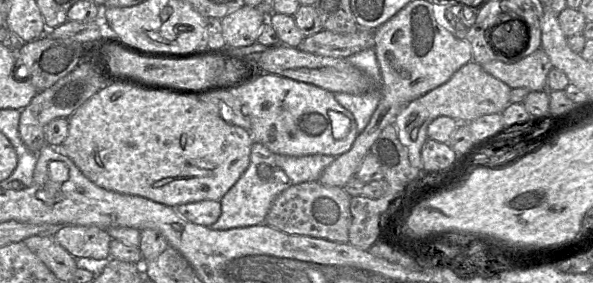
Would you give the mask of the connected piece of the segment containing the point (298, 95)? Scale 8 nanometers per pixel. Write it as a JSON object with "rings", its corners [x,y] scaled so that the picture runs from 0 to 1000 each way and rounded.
{"rings":[[[438,254],[420,265],[388,322],[405,350],[410,399],[422,420],[427,498],[444,509],[460,541],[497,555],[528,544],[568,555],[590,530],[604,477],[602,438],[594,399],[567,357],[560,325],[533,300]]]}

